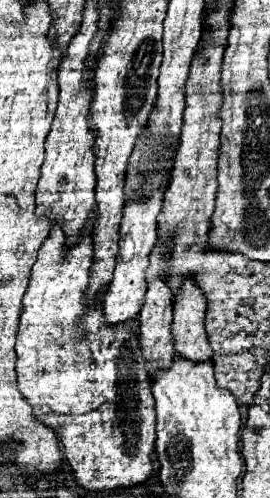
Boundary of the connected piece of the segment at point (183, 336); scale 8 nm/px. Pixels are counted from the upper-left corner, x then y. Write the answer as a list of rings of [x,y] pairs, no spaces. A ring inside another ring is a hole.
[[[184,278],[174,302],[174,352],[194,362],[212,358],[206,334],[206,296],[194,278]]]

